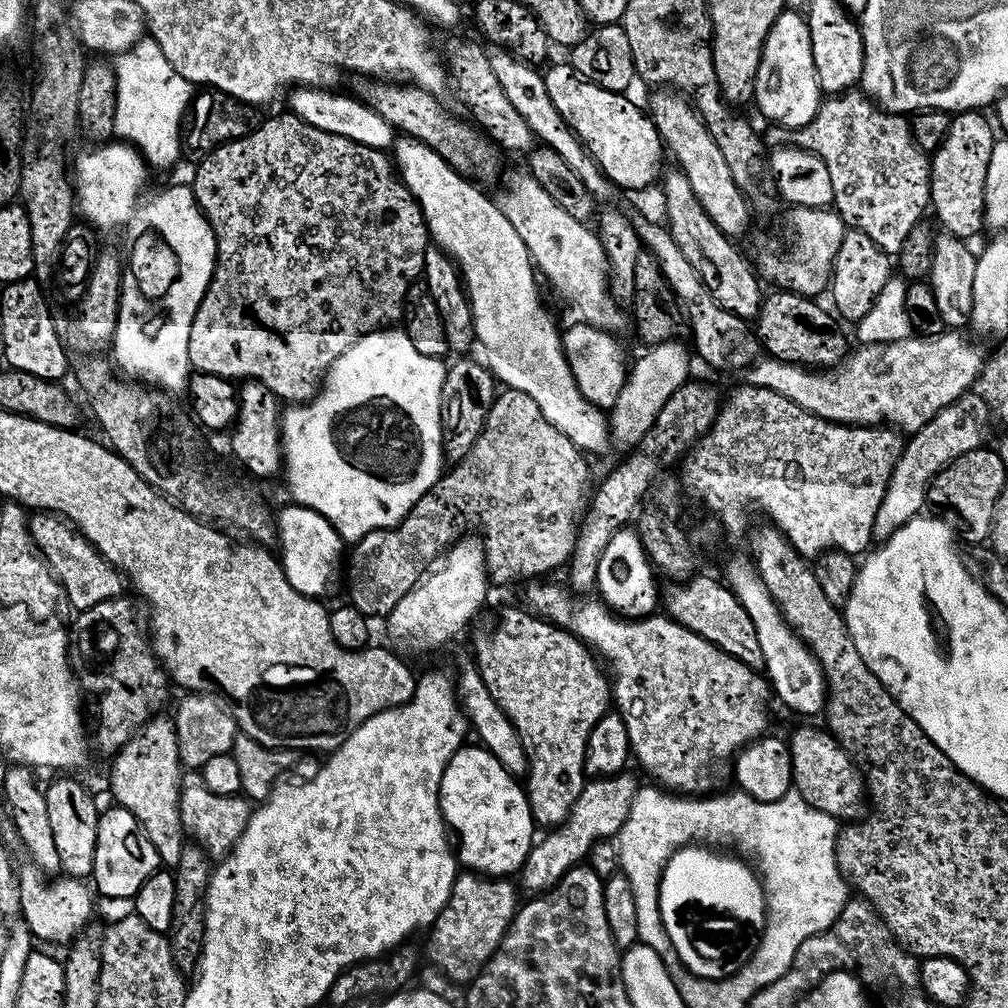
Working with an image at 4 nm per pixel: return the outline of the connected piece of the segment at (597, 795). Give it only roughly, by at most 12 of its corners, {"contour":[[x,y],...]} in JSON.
{"contour":[[625,770],[585,783],[533,845],[518,884],[552,888],[619,833],[640,787]]}

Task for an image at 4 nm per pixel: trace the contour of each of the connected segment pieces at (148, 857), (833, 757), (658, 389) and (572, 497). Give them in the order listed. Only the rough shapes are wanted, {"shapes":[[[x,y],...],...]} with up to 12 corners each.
{"shapes":[[[129,809],[101,811],[95,891],[135,897],[160,867]],[[800,728],[786,743],[792,788],[855,821],[864,778],[836,739]],[[679,339],[649,347],[609,411],[609,437],[638,445],[690,374]],[[495,397],[413,508],[484,508],[487,575],[572,557],[589,457],[534,398]]]}

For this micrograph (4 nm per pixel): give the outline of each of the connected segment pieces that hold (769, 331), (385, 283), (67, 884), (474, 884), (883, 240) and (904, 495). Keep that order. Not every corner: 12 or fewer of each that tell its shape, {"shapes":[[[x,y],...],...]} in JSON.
{"shapes":[[[779,290],[754,330],[775,360],[818,370],[849,355],[845,336],[810,318],[817,306]],[[272,116],[195,165],[196,372],[297,405],[403,321],[383,151]],[[19,869],[23,923],[37,941],[67,945],[89,927],[92,896],[80,878],[49,886]],[[457,875],[428,956],[467,986],[516,916],[511,879]],[[863,91],[829,95],[797,145],[885,254],[925,219],[930,160]],[[948,404],[907,437],[874,518],[888,540],[926,508],[932,479],[985,443]]]}

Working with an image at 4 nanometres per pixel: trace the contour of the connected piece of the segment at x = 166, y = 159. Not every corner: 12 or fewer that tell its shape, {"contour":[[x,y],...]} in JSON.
{"contour":[[156,41],[117,55],[115,135],[182,156],[193,85]]}

